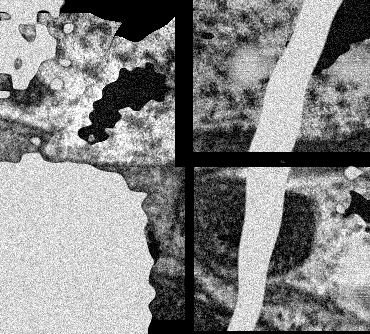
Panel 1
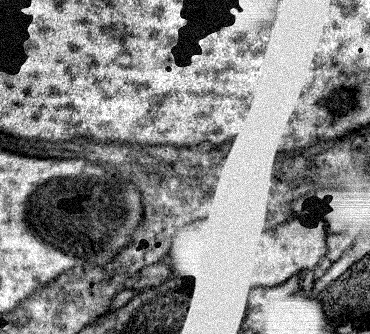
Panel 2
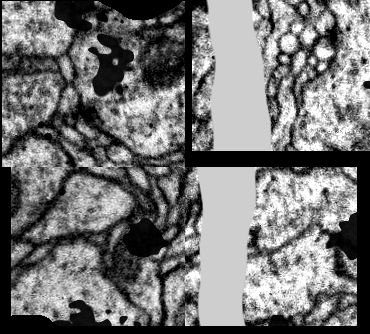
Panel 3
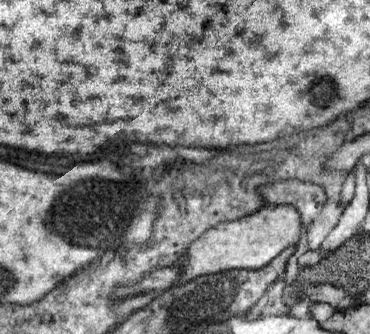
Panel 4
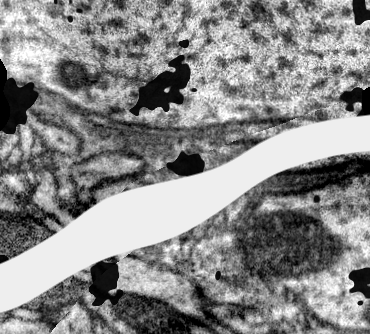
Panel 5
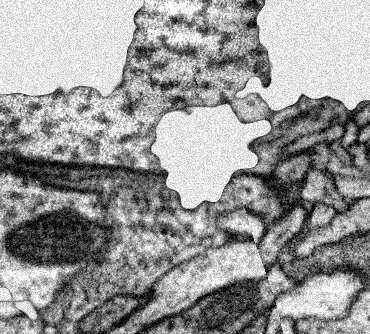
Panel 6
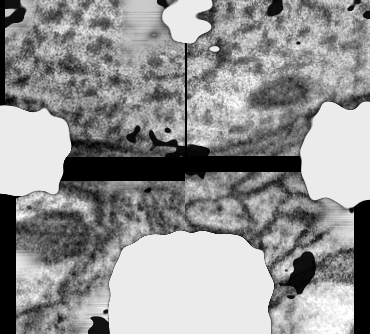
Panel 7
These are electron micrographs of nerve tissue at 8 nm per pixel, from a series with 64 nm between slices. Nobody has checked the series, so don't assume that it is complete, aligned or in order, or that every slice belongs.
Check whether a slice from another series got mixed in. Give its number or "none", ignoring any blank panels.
3

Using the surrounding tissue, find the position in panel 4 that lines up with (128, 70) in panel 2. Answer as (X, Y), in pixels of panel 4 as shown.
(139, 83)

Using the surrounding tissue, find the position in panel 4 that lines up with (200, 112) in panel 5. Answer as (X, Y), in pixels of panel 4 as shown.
(186, 134)

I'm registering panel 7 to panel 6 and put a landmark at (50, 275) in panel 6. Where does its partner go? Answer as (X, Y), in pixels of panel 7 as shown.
(61, 274)

